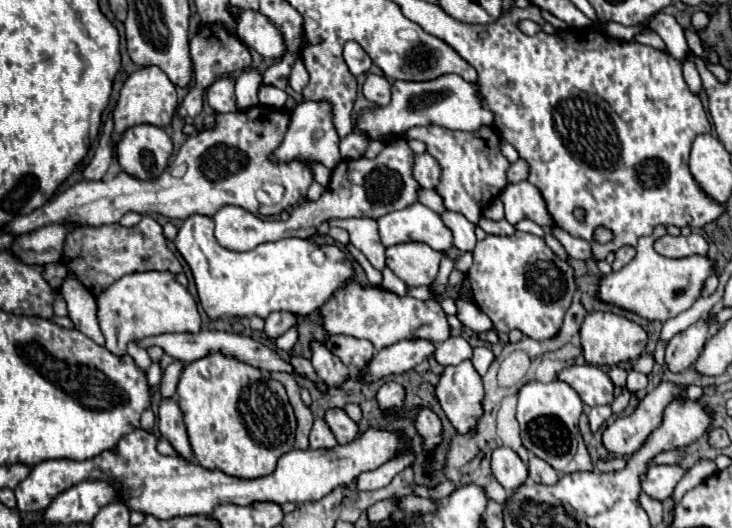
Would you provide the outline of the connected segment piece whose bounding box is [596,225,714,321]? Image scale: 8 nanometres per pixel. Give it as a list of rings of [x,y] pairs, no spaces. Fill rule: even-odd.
[[[658,225],[650,237],[640,237],[636,245],[636,257],[626,267],[598,277],[596,297],[604,303],[636,313],[648,321],[666,321],[690,309],[692,303],[700,297],[706,277],[712,275],[714,265],[708,257],[684,257],[684,259],[660,257],[654,250],[654,242],[665,234],[667,228]]]

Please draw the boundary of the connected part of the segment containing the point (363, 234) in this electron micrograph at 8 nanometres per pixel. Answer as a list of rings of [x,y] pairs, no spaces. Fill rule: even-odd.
[[[332,219],[328,221],[328,225],[344,227],[350,233],[350,243],[366,255],[374,269],[382,271],[386,267],[386,249],[380,243],[374,219]]]

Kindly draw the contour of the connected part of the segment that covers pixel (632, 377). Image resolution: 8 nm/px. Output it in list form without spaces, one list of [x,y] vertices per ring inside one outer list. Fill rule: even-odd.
[[[628,371],[628,383],[626,383],[626,387],[628,387],[632,393],[636,393],[636,391],[644,389],[646,385],[648,385],[648,377],[646,377],[644,373],[638,373],[638,371]]]

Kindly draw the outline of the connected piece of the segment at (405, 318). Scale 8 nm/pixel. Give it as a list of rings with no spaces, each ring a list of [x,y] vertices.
[[[356,283],[336,291],[334,297],[322,305],[322,313],[330,335],[342,333],[358,339],[368,339],[374,343],[376,349],[384,349],[388,345],[394,345],[396,341],[412,337],[424,337],[430,339],[432,343],[440,343],[450,337],[450,325],[446,321],[446,313],[442,311],[436,299],[418,301],[414,297],[398,297],[390,291],[376,287],[362,287]]]

